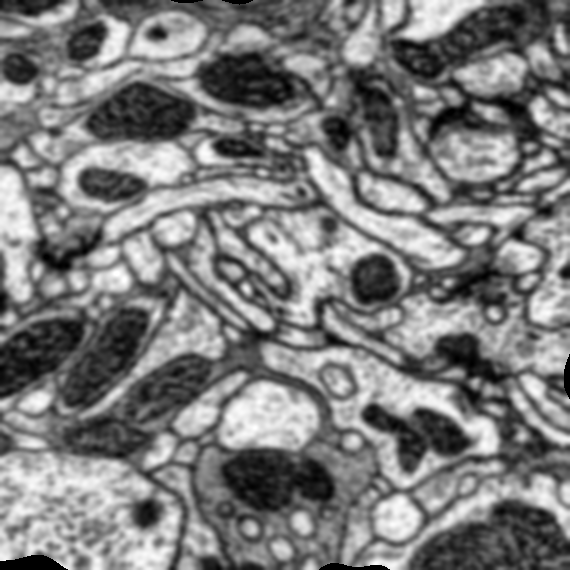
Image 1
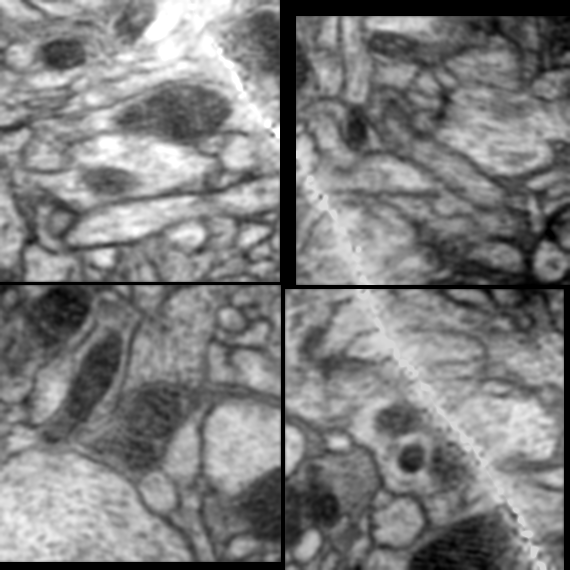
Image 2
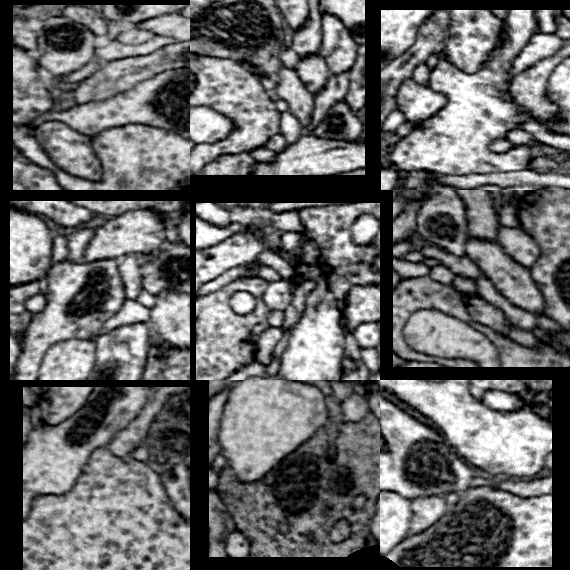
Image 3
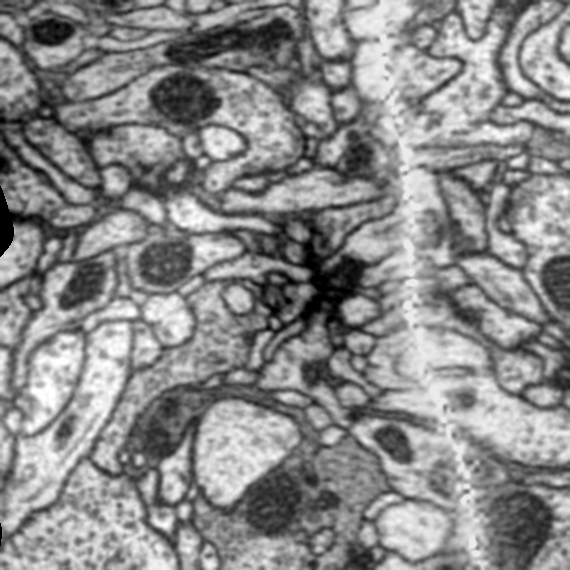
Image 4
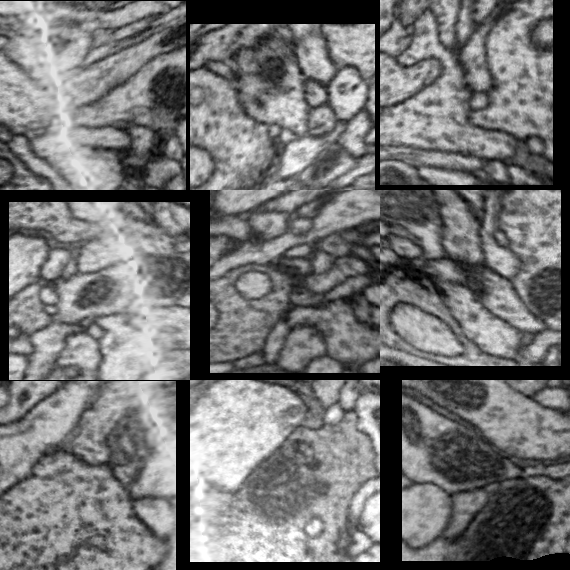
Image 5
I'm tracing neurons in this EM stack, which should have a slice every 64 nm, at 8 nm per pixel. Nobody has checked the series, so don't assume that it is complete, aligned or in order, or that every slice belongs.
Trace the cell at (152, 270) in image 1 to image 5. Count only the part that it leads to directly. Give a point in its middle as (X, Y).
(182, 328)

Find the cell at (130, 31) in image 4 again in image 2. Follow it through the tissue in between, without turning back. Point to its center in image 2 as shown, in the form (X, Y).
(130, 57)

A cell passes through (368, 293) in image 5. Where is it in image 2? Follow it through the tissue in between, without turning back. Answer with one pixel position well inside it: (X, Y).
(368, 348)

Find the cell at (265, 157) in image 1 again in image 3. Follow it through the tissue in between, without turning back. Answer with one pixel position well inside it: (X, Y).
(204, 126)

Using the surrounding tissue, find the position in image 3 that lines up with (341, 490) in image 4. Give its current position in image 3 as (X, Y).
(359, 475)

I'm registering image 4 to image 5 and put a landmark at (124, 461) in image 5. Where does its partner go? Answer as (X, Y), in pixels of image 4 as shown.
(140, 473)

